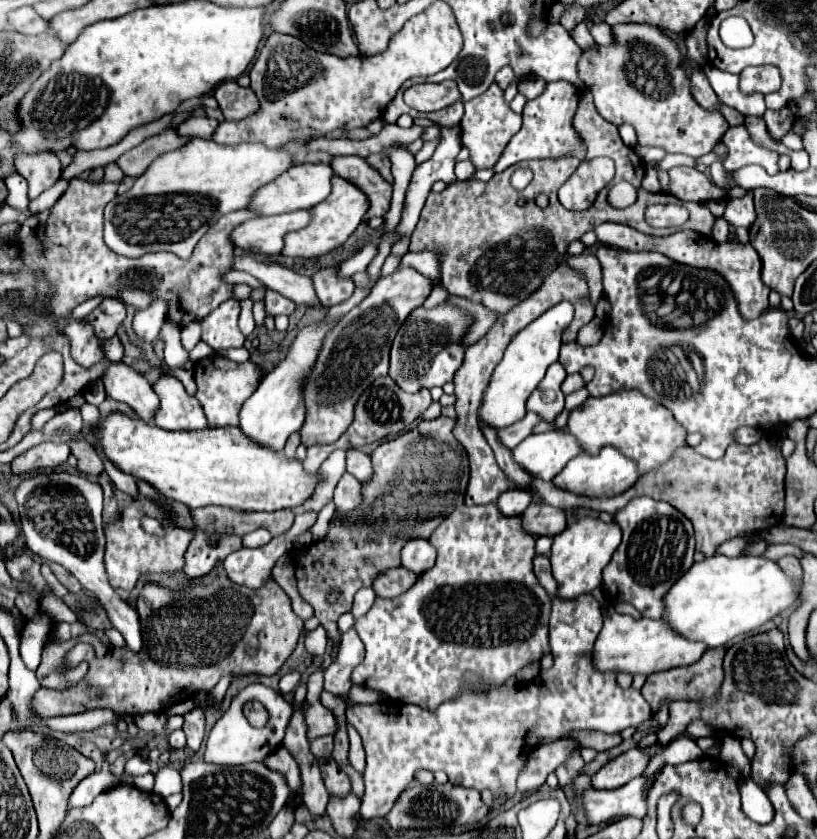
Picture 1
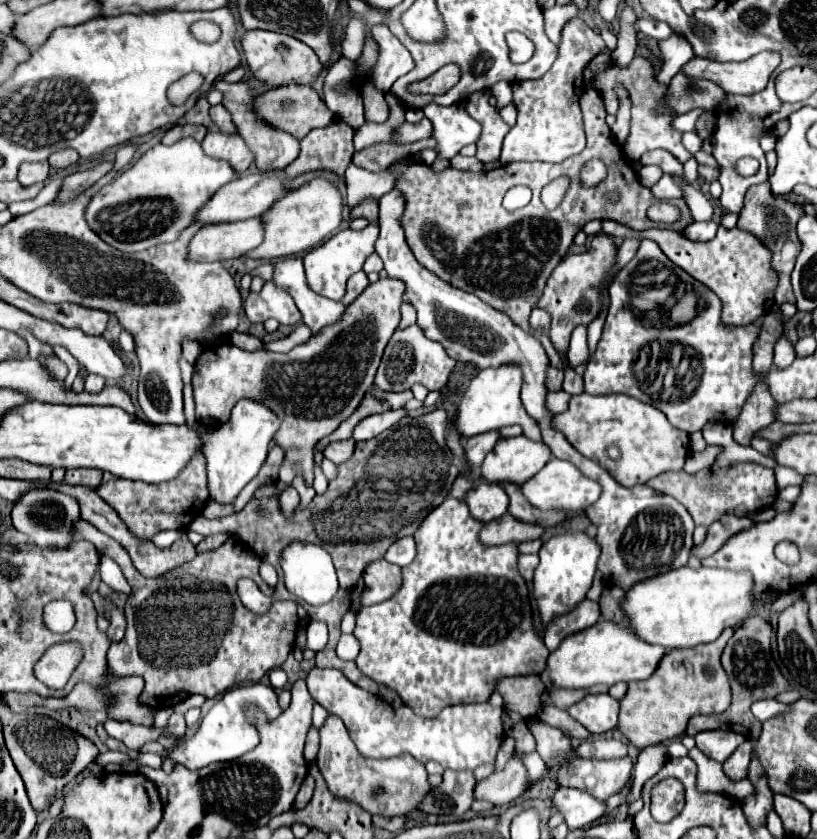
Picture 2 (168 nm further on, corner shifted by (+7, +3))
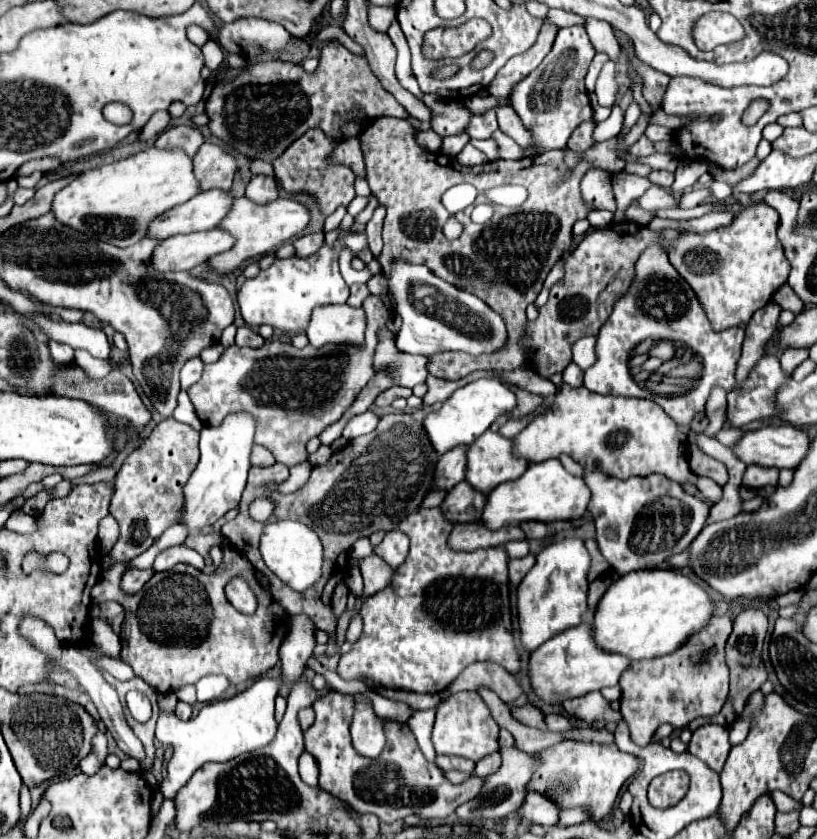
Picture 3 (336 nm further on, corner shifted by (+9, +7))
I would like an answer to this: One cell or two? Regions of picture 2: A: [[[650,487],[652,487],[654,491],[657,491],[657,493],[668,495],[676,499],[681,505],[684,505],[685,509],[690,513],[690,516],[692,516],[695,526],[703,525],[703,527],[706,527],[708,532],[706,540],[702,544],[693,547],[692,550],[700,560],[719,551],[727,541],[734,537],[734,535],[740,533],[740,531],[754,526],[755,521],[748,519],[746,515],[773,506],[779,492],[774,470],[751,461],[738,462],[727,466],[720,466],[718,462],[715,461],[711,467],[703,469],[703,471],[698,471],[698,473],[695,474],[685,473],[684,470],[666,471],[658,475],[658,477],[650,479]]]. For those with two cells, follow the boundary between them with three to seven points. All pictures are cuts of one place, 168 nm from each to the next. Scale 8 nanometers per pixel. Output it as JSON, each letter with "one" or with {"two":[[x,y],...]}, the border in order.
{"A":{"two":[[745,517],[722,515],[706,528]]}}

